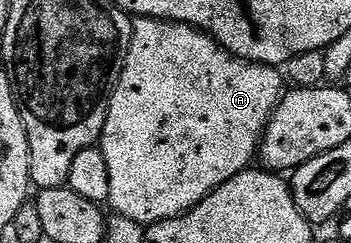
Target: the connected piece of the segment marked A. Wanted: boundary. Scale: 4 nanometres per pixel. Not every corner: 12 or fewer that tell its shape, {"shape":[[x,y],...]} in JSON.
{"shape":[[137,17],[109,207],[171,220],[255,163],[277,67]]}

